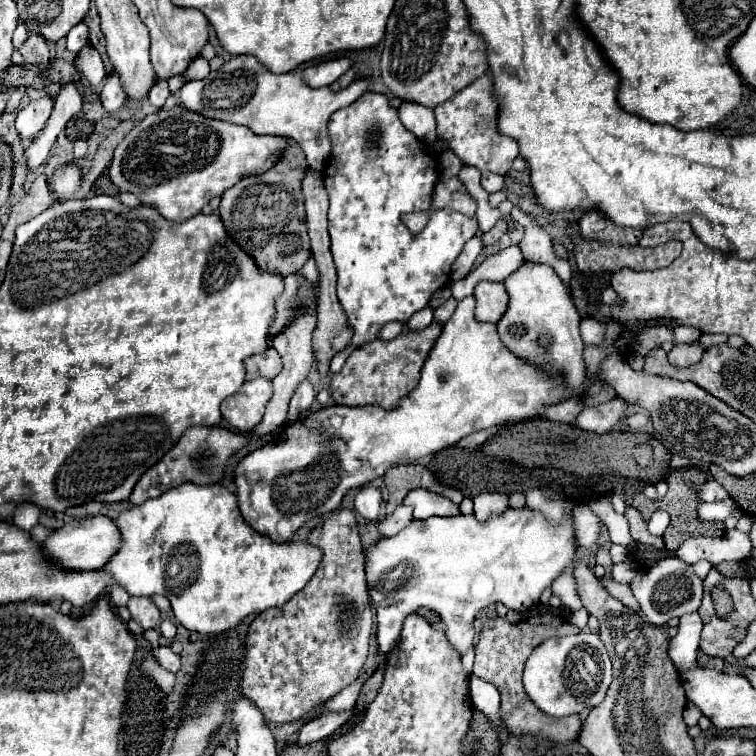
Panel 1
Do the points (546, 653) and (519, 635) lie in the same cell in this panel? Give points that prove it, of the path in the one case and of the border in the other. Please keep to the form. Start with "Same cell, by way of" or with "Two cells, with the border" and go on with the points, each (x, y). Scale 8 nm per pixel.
Two cells, with the border (578, 633), (548, 639), (541, 645), (538, 645), (532, 651), (530, 657), (528, 657), (523, 670), (523, 686), (532, 703), (538, 707)

